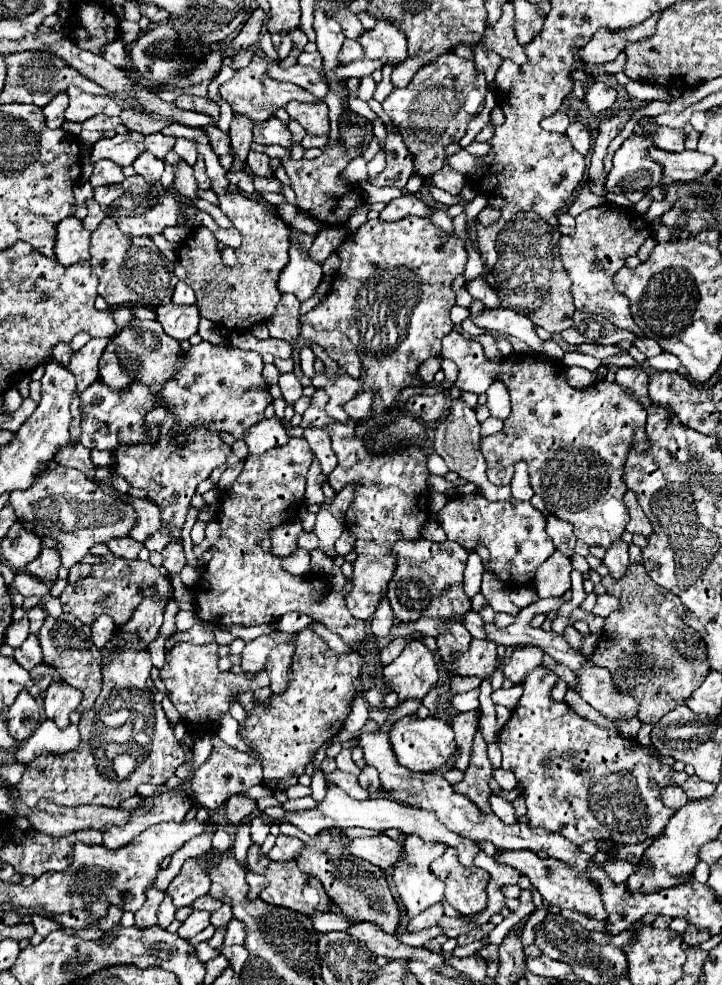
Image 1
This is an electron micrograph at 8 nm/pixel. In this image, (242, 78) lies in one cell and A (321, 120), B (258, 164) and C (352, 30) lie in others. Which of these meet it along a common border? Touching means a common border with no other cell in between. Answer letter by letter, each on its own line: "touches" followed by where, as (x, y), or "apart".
A: touches (300, 102)
B: apart
C: apart

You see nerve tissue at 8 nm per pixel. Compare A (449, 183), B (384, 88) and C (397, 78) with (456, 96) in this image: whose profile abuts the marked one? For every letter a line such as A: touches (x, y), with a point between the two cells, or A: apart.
A: touches (435, 171)
B: touches (388, 94)
C: touches (411, 79)

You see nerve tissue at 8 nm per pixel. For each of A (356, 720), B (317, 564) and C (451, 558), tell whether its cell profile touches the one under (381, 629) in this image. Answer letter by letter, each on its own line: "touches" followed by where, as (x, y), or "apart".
A: apart
B: apart
C: touches (390, 606)

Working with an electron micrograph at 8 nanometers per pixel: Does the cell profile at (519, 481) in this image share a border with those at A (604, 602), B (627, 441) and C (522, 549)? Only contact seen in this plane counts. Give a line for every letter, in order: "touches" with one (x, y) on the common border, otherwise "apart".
A: apart
B: touches (527, 472)
C: touches (519, 499)

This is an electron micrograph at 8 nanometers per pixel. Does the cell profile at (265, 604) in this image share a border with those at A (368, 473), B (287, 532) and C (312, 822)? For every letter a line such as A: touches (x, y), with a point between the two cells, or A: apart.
A: touches (348, 607)
B: touches (269, 542)
C: apart

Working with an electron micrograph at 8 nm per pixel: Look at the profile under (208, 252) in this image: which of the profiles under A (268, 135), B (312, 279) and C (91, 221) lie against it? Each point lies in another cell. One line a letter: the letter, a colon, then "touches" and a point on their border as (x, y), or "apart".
A: apart
B: touches (283, 269)
C: apart

